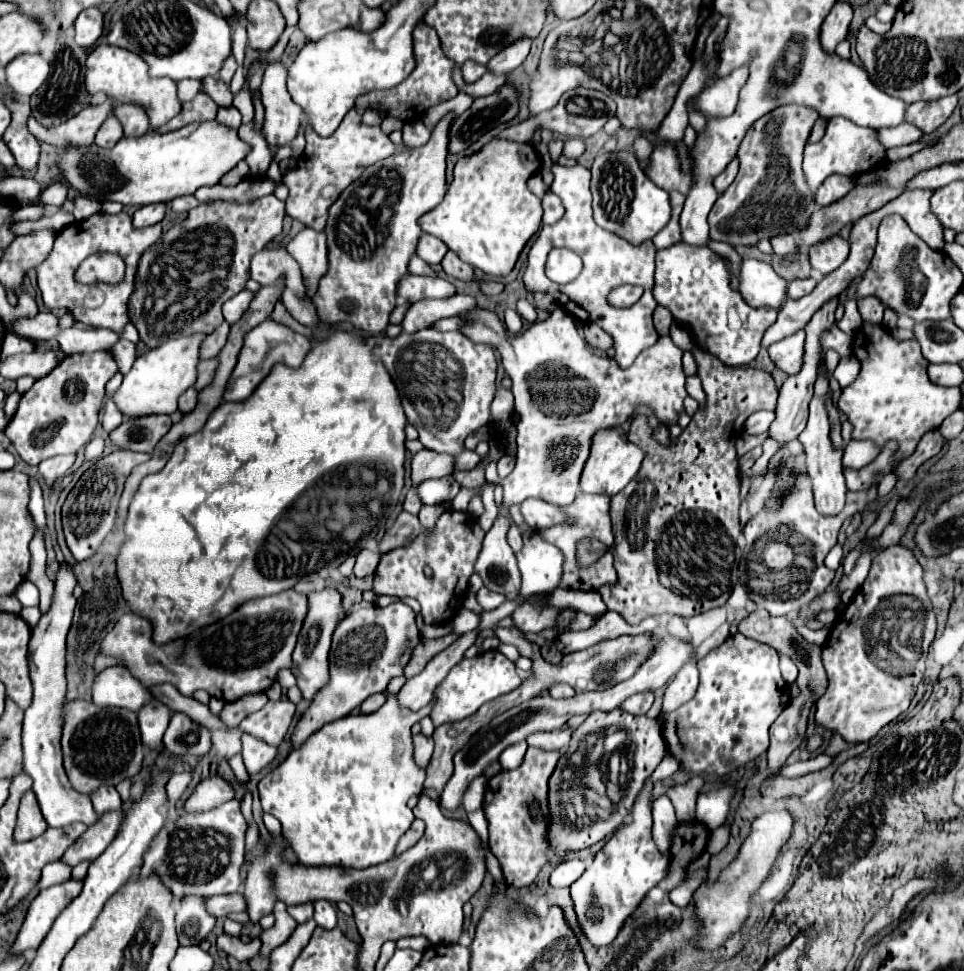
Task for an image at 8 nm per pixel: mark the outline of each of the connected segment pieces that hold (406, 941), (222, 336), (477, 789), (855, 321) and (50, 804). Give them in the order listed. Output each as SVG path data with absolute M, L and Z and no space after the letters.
M423 935L417 937L403 937L396 941L396 947L399 949L405 949L405 947L411 947L418 951L425 951L429 947L427 939L423 939Z
M225 321L225 323L221 323L213 333L209 333L209 335L205 337L203 347L201 347L201 357L203 357L203 359L213 359L213 357L223 349L227 337L229 337L229 323Z
M477 777L477 779L469 785L469 789L467 789L465 797L463 797L463 807L465 807L467 813L473 813L473 811L481 809L485 785L487 785L487 779L485 779L485 777Z
M849 299L845 303L845 315L837 323L837 326L843 333L847 333L847 335L853 337L855 331L857 331L857 327L861 327L861 325L863 325L863 321L861 321L861 315L859 315L859 309L857 309L857 301L855 299Z
M61 567L55 583L53 605L47 615L33 627L29 641L29 675L33 683L33 703L25 711L23 721L23 773L33 779L31 791L35 793L41 813L49 827L67 827L73 823L85 823L87 827L99 821L91 799L87 795L77 793L63 769L61 757L61 711L65 701L65 637L71 627L71 617L75 609L75 589L77 581L69 567Z

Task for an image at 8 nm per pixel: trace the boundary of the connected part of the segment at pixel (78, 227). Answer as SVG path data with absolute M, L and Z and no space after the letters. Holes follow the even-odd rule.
M121 211L119 215L95 213L93 217L89 217L85 221L75 221L71 225L67 225L65 229L61 229L57 233L55 245L53 245L49 257L43 263L39 263L39 267L35 267L37 283L41 289L45 307L69 311L69 313L73 313L75 321L81 321L89 327L105 327L105 329L113 329L113 331L121 333L125 323L129 321L127 299L131 297L131 291L133 291L139 255L143 255L143 251L147 247L151 247L151 243L155 243L159 237L161 237L159 223L137 229L131 223L131 215L127 215L125 211ZM101 251L117 253L125 261L127 269L125 269L123 281L115 283L115 285L111 285L111 283L89 283L89 285L79 283L75 279L75 271L79 269L81 261L85 261L85 257L89 257L93 253L101 253Z

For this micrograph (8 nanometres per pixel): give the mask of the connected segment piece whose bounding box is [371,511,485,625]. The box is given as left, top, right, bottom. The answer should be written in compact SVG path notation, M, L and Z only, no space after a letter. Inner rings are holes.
M445 511L433 529L423 529L407 547L397 547L395 551L389 551L381 557L371 591L399 599L413 597L419 601L421 615L427 625L445 625L461 609L483 537L485 531L479 527L477 517L463 511ZM423 567L433 569L433 579L423 575Z

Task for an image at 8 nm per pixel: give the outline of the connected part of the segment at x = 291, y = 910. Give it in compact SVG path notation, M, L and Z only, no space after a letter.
M303 903L303 905L289 906L287 911L297 923L305 923L313 917L313 903Z

